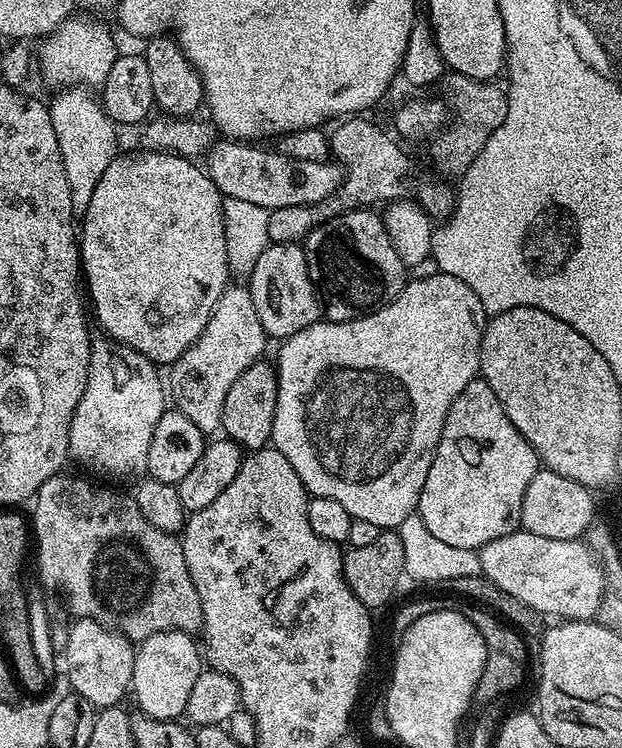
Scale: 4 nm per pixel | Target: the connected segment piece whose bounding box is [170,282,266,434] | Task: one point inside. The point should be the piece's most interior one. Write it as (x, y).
(233, 340)

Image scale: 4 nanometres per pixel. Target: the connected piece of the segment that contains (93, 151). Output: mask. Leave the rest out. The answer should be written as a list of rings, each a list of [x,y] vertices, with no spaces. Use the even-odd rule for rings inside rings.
[[[81,87],[65,88],[57,91],[55,95],[56,97],[50,100],[48,113],[54,122],[54,134],[58,138],[58,150],[62,154],[62,166],[66,170],[66,182],[70,182],[72,211],[76,214],[82,214],[86,210],[86,206],[90,206],[90,197],[98,187],[98,182],[101,180],[106,166],[110,166],[112,159],[118,155],[118,147],[116,148],[118,128],[112,123],[112,119],[105,114],[104,105],[91,91]]]

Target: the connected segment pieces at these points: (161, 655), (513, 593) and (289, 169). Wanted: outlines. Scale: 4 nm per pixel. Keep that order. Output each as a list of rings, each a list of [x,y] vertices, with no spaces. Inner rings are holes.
[[[159,632],[150,634],[150,638],[139,641],[135,645],[134,674],[132,675],[131,695],[136,695],[136,704],[143,715],[152,720],[179,721],[186,713],[186,702],[190,702],[190,690],[194,682],[198,682],[198,674],[202,671],[202,652],[191,635],[187,632]]]
[[[517,530],[486,542],[478,550],[478,556],[479,571],[486,579],[494,582],[498,590],[510,594],[510,598],[526,602],[541,617],[556,616],[552,618],[563,622],[592,620],[599,613],[604,597],[604,568],[583,539],[542,538],[542,534]]]
[[[227,138],[215,139],[209,145],[202,164],[221,197],[254,202],[254,206],[269,210],[286,206],[306,206],[334,194],[345,180],[343,167],[331,159],[299,161],[298,158],[284,156],[277,150],[267,152],[264,148],[267,147]]]

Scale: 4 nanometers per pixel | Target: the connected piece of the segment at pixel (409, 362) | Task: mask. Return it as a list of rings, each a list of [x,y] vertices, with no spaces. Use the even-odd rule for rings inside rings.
[[[439,271],[432,277],[409,279],[403,290],[390,303],[382,305],[370,314],[346,322],[321,318],[315,324],[306,326],[306,330],[298,330],[298,334],[289,336],[279,345],[280,353],[277,354],[276,360],[274,359],[278,402],[274,414],[271,447],[277,448],[282,458],[286,458],[290,466],[294,466],[294,474],[302,478],[304,489],[312,496],[334,498],[334,502],[341,504],[351,514],[353,520],[370,522],[381,530],[396,530],[420,507],[422,486],[426,486],[426,474],[436,453],[438,438],[442,438],[442,426],[446,422],[446,414],[450,414],[450,406],[454,406],[454,398],[458,398],[461,388],[470,386],[470,382],[477,379],[485,323],[486,313],[478,294],[474,294],[474,290],[466,286],[466,282]],[[452,320],[456,320],[458,327],[464,328],[464,332],[457,334],[453,344]]]

